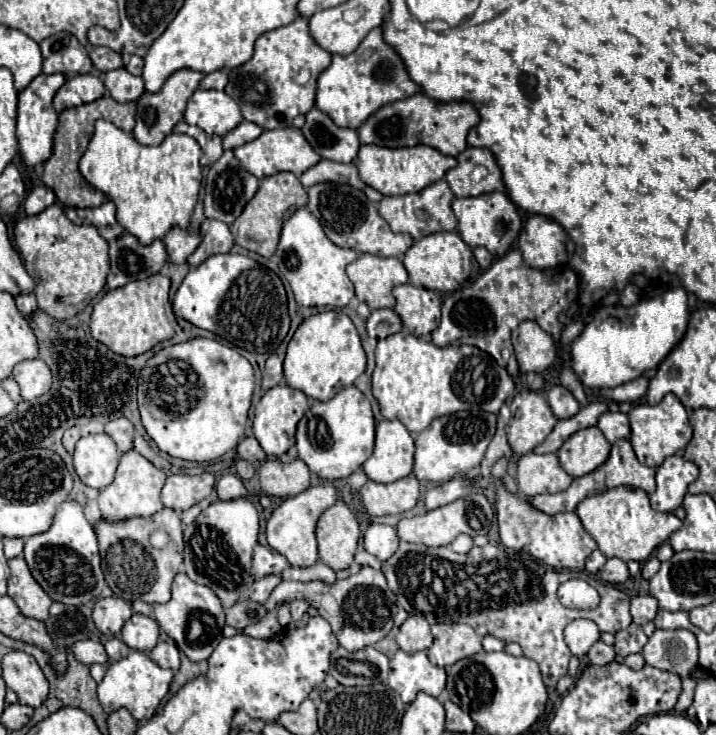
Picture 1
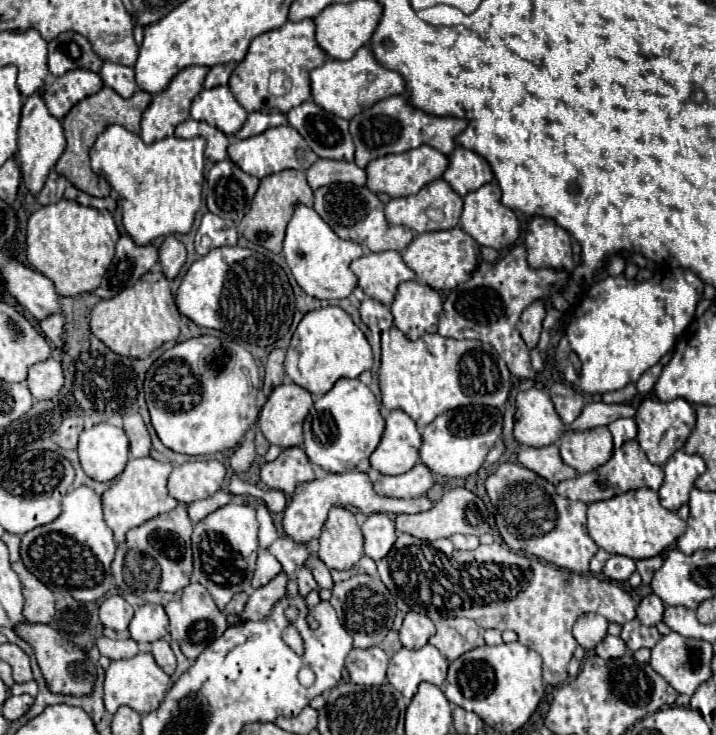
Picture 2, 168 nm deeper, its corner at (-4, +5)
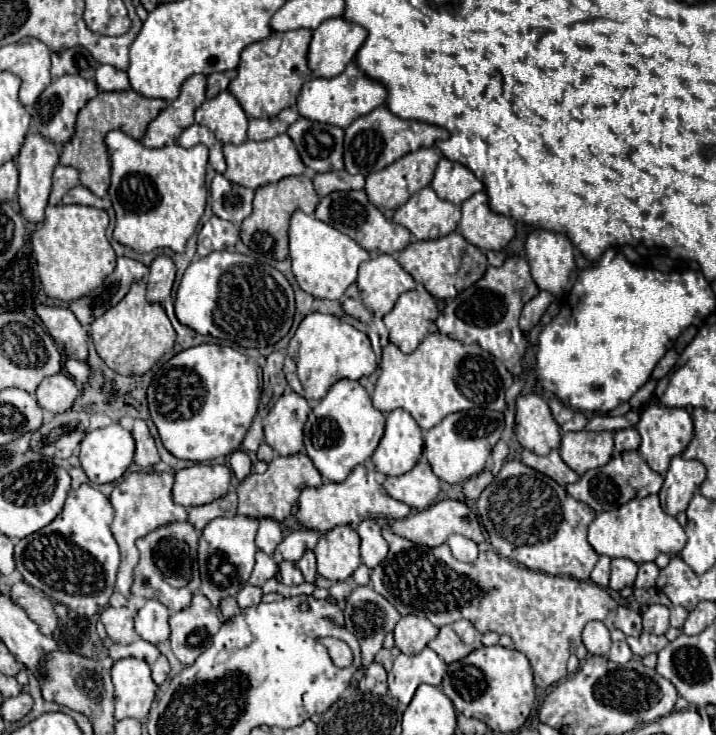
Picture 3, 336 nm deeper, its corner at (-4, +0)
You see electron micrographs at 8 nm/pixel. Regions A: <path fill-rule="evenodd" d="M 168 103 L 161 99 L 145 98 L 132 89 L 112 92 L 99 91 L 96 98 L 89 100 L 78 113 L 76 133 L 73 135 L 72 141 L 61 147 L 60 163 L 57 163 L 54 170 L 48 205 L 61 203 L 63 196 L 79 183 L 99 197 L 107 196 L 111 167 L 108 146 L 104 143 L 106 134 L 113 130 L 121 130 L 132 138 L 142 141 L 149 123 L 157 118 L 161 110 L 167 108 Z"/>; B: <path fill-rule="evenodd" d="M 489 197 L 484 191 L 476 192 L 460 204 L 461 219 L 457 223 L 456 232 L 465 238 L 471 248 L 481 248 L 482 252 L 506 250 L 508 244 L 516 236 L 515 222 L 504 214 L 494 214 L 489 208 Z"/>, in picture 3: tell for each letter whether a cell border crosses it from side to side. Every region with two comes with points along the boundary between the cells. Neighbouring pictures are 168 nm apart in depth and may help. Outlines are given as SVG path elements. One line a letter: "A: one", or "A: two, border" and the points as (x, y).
A: two, border (60, 164), (73, 165), (78, 171), (80, 182)
B: one

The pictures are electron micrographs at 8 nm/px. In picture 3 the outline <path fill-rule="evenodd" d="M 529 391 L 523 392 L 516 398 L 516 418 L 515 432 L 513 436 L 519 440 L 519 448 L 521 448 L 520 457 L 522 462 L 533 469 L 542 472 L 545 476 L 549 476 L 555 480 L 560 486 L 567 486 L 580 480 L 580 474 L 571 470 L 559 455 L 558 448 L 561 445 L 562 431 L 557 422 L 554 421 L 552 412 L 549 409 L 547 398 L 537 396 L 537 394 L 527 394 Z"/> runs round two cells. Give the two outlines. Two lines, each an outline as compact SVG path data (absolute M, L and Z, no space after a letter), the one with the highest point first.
M523 392L516 398L515 432L519 448L546 456L561 445L562 431L554 421L547 398Z
M521 449L520 457L522 462L533 469L542 472L545 476L549 476L555 480L560 486L567 486L580 480L580 474L571 470L561 459L558 449L553 450L546 456L539 456L535 452L530 452L527 449Z

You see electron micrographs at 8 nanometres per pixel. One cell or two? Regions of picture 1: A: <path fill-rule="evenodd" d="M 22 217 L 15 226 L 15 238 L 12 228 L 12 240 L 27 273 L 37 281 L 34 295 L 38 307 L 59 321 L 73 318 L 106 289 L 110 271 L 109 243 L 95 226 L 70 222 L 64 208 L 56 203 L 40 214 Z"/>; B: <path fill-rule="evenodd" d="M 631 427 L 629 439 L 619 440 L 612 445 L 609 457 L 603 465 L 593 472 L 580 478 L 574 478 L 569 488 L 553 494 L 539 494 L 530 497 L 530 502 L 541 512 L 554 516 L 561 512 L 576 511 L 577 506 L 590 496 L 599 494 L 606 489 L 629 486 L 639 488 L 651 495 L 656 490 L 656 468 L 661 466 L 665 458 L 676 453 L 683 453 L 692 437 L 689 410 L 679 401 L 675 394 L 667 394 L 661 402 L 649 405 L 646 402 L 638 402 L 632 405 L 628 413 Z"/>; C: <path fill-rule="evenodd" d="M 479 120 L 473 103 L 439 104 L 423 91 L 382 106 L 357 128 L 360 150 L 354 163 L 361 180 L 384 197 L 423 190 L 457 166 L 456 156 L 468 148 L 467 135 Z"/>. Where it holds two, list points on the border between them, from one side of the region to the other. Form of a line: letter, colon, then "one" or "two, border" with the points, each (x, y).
A: one
B: two, border (628, 439), (636, 457), (644, 465), (655, 469)
C: two, border (360, 145), (374, 144), (393, 148), (422, 143), (455, 157)

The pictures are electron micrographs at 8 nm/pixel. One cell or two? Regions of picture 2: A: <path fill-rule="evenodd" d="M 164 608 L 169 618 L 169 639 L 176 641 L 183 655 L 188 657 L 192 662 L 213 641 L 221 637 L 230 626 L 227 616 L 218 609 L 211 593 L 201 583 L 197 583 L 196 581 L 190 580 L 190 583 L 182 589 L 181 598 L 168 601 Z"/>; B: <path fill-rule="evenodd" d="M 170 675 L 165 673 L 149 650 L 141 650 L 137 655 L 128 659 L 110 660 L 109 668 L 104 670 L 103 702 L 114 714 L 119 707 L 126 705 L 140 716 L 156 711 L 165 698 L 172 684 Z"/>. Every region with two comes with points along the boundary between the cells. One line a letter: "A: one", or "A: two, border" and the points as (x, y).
A: one
B: one

